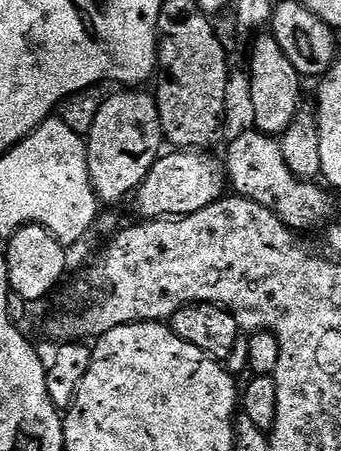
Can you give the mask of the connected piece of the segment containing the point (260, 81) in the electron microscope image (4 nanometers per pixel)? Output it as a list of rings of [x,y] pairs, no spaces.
[[[259,33],[253,42],[254,48],[250,52],[250,114],[254,117],[252,126],[260,134],[281,136],[286,133],[286,129],[293,124],[295,116],[300,112],[301,106],[298,105],[302,102],[304,79],[296,72],[296,68],[292,68],[292,60],[288,60],[288,56],[284,56],[284,48],[280,48],[273,33]]]

